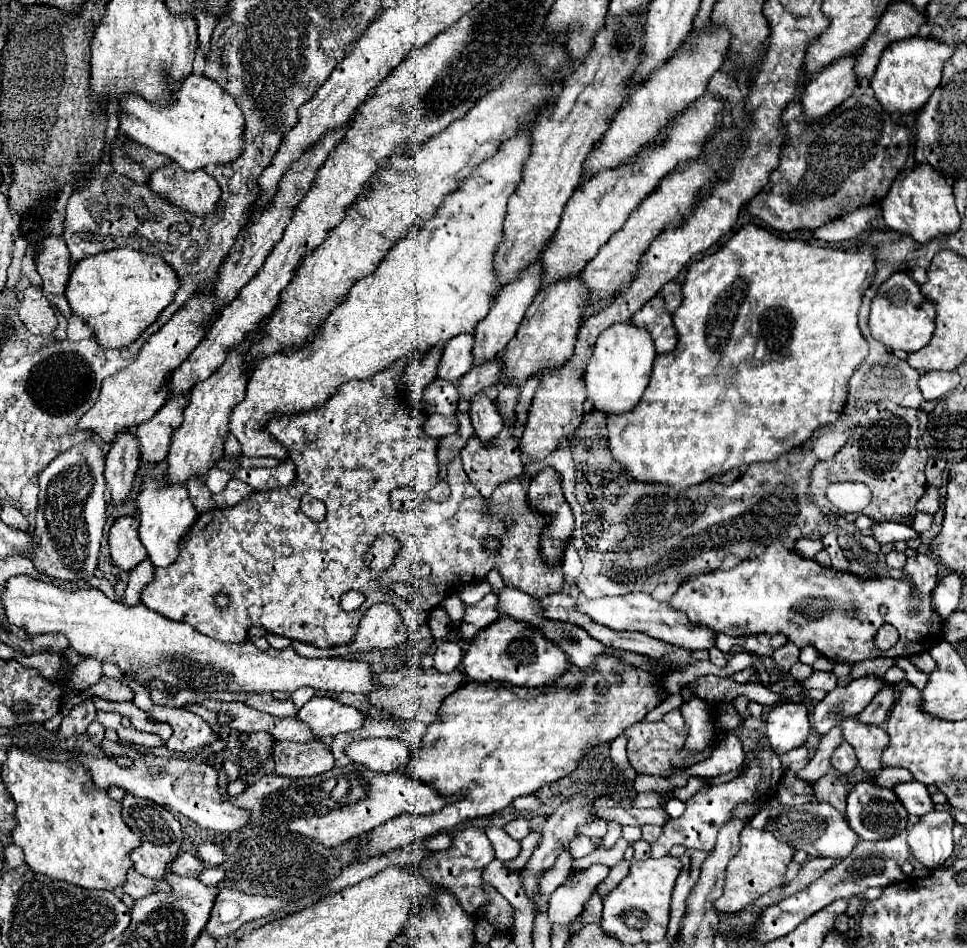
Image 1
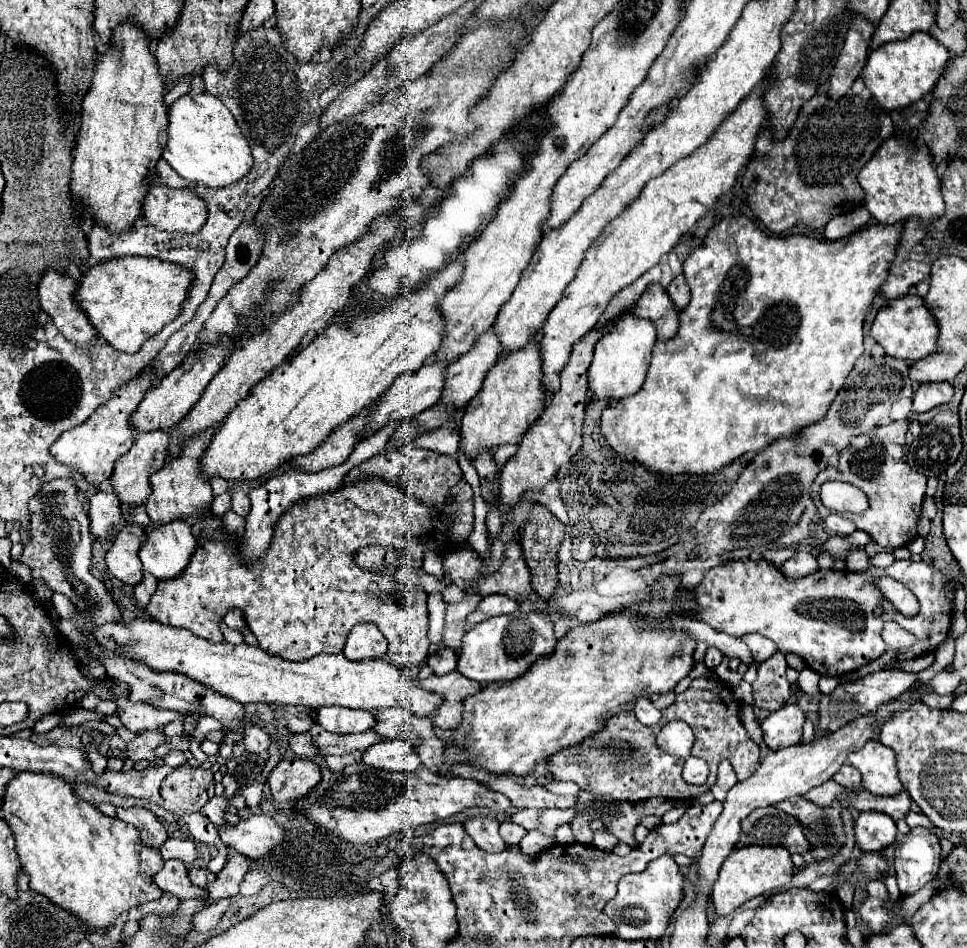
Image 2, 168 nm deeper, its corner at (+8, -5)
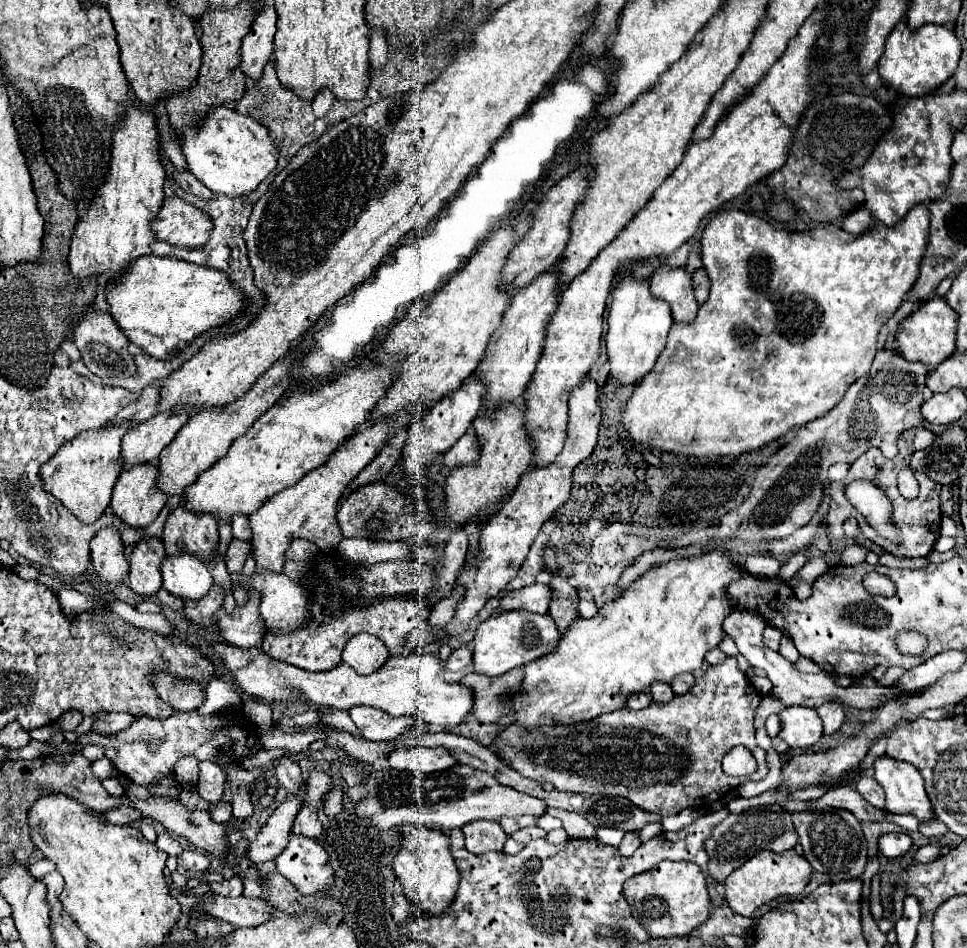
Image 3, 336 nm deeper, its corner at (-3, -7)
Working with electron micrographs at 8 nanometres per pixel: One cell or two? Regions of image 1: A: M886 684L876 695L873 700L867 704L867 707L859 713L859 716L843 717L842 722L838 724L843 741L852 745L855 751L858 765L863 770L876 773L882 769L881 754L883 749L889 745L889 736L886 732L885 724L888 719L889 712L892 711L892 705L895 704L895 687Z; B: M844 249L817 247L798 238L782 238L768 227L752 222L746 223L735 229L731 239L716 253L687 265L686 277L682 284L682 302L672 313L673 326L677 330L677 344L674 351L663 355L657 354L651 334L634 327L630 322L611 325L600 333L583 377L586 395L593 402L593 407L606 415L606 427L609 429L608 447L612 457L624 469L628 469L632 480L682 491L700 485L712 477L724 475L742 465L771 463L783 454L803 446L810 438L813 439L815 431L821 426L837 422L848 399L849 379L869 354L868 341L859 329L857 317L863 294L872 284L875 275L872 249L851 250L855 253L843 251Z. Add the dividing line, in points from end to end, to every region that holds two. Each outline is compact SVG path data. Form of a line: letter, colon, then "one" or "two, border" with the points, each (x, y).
A: two, border (857, 717), (865, 723), (884, 726)
B: two, border (658, 354), (654, 357), (648, 384), (638, 403), (622, 414), (606, 416)

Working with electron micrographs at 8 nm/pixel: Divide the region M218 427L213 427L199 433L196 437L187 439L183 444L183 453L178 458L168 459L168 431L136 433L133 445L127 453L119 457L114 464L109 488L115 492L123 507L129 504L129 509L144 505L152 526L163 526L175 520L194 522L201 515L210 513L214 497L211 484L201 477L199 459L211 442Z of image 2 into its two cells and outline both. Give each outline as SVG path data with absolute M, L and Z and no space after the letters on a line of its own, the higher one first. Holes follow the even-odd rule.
M218 427L209 428L196 437L187 439L183 444L183 453L180 453L178 458L168 459L161 470L151 475L152 493L144 508L152 526L167 525L175 520L194 522L200 519L201 515L210 513L214 497L211 484L202 478L199 472L199 459L203 456L217 429Z
M155 430L154 432L136 433L131 449L115 462L108 486L112 492L115 492L123 507L129 504L128 508L131 509L146 504L152 493L150 477L161 470L168 460L168 443L168 431Z

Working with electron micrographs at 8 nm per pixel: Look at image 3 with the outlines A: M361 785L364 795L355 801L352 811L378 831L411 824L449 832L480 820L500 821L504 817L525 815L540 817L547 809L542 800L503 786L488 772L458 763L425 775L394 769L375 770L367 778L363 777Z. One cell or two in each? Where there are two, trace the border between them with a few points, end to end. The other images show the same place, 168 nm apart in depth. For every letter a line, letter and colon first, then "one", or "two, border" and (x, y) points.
A: one

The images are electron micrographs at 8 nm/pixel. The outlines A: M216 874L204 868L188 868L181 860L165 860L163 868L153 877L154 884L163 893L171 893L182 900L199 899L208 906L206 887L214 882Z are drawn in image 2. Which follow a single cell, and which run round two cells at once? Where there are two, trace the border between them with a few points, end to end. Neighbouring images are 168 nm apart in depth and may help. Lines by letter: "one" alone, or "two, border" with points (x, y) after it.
A: two, border (188, 868), (187, 875), (190, 881), (195, 885), (205, 888)

